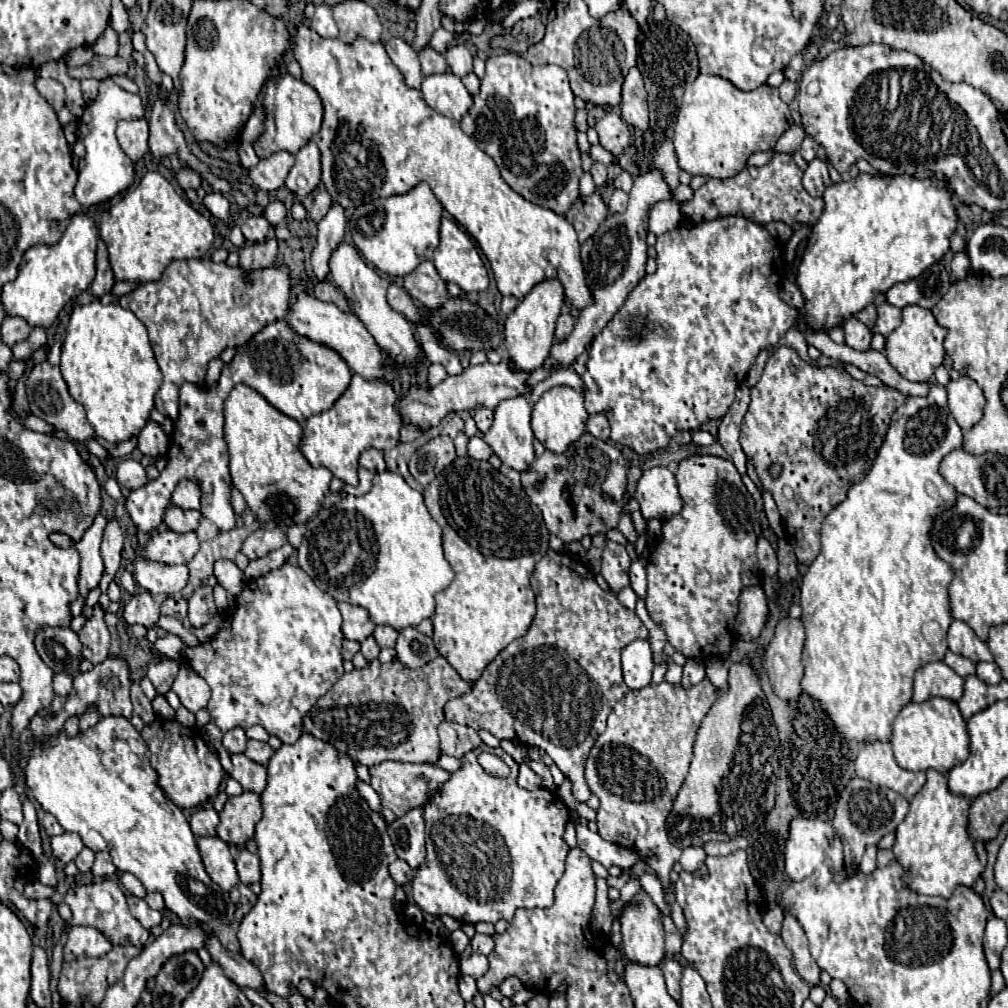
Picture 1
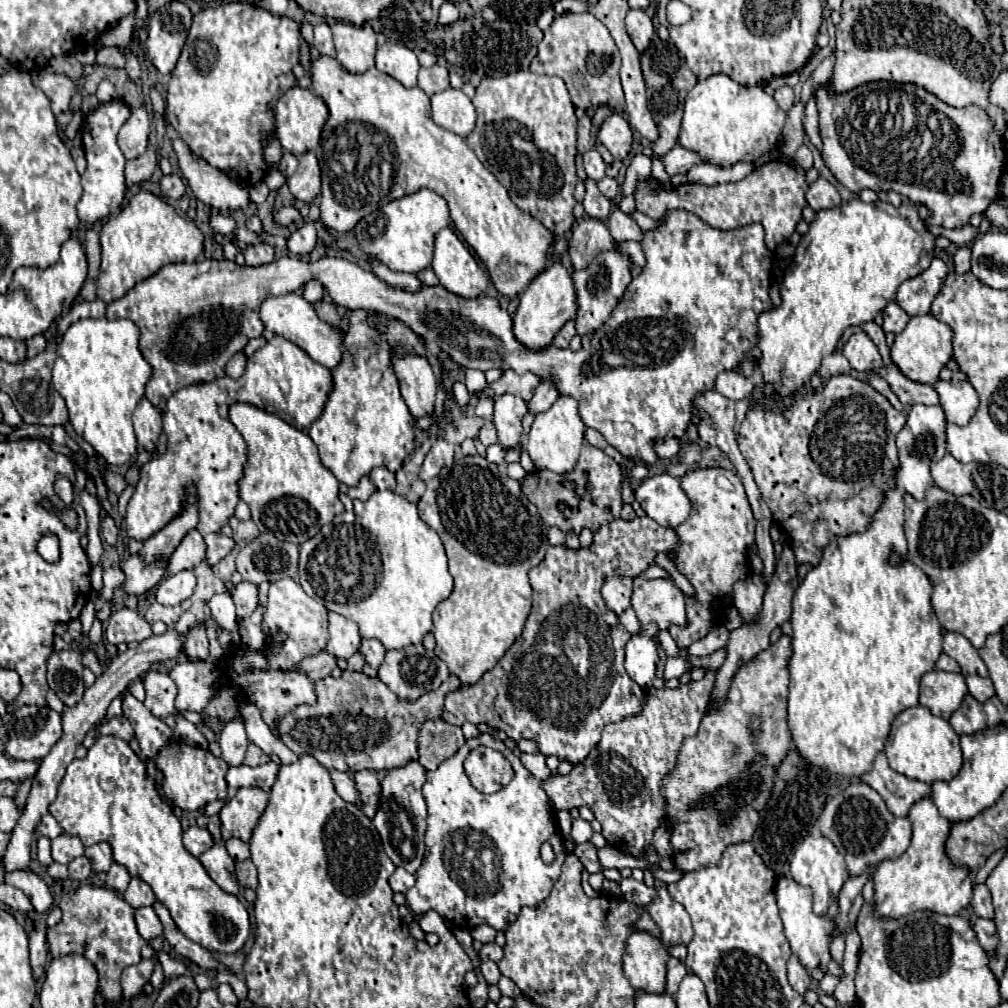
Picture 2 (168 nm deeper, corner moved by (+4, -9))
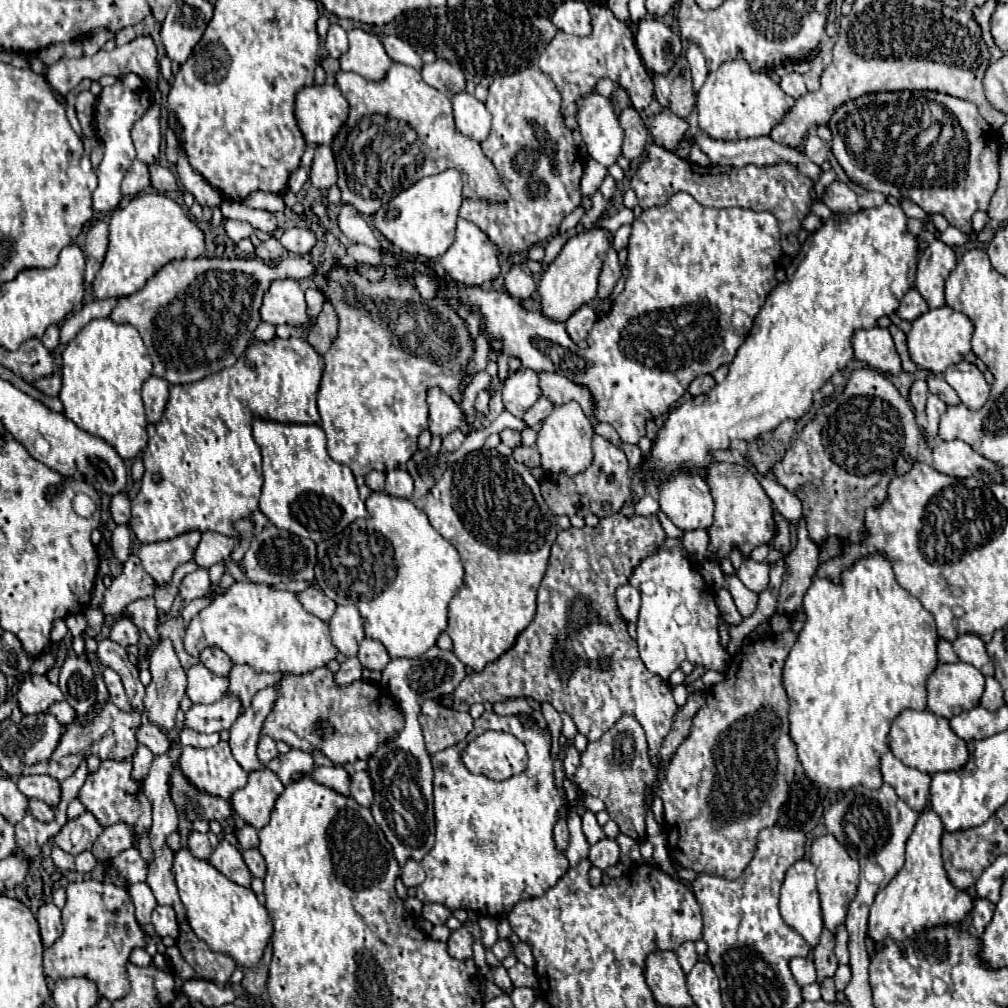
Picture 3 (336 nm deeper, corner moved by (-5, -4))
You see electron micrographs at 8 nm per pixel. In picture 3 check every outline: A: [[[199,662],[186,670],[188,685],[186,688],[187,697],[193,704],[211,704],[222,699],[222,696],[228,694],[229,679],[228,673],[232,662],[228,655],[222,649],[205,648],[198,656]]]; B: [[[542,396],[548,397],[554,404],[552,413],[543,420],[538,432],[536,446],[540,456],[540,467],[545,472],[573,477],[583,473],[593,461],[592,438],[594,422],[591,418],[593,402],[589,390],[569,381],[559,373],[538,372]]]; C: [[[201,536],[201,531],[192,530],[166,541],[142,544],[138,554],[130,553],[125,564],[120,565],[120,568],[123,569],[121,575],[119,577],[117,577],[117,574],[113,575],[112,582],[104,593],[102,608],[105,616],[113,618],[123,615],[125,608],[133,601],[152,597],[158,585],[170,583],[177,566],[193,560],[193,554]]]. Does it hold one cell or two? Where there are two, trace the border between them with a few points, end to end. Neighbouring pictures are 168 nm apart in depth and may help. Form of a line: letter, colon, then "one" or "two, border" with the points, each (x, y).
A: two, border (199, 662), (202, 662), (214, 672), (227, 676)
B: two, border (554, 406), (573, 399), (590, 417)
C: two, border (138, 554), (141, 566), (157, 585)

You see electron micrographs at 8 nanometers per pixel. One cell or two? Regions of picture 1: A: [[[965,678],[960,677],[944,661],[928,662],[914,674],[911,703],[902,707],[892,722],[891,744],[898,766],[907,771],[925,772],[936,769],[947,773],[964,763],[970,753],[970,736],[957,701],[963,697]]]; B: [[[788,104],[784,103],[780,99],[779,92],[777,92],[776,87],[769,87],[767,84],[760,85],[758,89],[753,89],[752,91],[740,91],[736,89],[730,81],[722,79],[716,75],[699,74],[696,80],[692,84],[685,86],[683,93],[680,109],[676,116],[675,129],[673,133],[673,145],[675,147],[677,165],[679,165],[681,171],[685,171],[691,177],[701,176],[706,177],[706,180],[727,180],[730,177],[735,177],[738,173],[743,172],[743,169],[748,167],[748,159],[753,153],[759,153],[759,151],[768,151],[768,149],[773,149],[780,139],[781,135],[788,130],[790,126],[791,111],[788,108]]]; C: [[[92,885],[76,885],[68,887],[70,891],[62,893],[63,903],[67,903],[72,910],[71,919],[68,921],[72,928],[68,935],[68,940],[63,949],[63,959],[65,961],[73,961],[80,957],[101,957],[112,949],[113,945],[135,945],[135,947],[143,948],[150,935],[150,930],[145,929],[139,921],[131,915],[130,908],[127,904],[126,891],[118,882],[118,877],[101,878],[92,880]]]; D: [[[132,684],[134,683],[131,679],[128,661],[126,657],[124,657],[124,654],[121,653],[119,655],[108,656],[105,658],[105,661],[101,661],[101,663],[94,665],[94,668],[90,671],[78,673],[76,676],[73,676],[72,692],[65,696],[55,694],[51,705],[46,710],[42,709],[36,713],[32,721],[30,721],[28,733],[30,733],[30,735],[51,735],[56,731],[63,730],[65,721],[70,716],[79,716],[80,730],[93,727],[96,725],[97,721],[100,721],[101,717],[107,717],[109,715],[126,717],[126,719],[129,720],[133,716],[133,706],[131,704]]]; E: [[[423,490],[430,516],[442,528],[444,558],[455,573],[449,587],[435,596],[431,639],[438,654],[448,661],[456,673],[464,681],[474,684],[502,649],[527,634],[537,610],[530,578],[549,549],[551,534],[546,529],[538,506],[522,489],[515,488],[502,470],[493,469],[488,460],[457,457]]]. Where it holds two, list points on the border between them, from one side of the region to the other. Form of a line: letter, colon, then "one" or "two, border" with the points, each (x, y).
A: two, border (911, 702), (922, 702), (934, 696), (942, 696), (956, 702)
B: one
C: two, border (72, 926), (76, 924), (95, 926), (113, 944)
D: two, border (79, 716), (91, 705), (101, 716)
E: one

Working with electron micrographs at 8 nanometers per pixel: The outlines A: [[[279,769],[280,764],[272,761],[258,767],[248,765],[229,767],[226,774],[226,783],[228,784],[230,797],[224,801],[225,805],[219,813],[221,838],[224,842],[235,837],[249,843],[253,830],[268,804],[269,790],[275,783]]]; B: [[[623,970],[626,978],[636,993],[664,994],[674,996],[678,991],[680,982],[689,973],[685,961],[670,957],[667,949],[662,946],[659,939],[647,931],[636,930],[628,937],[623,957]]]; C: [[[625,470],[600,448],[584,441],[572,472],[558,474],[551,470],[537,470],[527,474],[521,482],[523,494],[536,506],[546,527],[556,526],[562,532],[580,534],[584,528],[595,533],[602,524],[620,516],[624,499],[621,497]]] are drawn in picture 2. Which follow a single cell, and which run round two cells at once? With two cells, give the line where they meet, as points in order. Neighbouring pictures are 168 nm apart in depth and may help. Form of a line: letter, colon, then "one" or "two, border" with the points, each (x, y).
A: two, border (268, 791), (257, 785), (250, 785), (240, 787), (230, 794)
B: two, border (670, 957), (666, 962), (666, 992)
C: one

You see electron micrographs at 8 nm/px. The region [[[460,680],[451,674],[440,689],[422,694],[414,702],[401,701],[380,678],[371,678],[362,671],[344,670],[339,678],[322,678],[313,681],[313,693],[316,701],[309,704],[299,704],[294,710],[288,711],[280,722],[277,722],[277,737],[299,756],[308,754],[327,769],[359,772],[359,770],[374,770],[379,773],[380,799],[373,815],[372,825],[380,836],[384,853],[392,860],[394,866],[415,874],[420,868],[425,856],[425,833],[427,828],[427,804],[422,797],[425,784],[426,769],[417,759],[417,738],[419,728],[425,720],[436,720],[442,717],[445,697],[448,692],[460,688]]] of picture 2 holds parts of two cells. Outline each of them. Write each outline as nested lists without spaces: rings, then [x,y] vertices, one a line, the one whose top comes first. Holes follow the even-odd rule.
[[[344,670],[339,678],[322,678],[313,681],[313,693],[316,701],[309,704],[299,704],[294,710],[288,711],[280,722],[277,722],[277,737],[299,756],[308,754],[327,769],[359,772],[359,770],[374,770],[381,774],[384,770],[404,766],[410,760],[417,759],[417,738],[419,728],[425,720],[436,720],[442,717],[445,697],[448,692],[460,688],[460,680],[451,674],[440,689],[422,694],[414,702],[401,701],[380,678],[371,678],[362,671]]]
[[[418,759],[410,760],[404,766],[384,770],[380,778],[380,799],[373,815],[372,825],[380,836],[384,853],[392,860],[394,866],[415,874],[425,856],[425,833],[427,828],[427,804],[422,797],[426,769]]]

